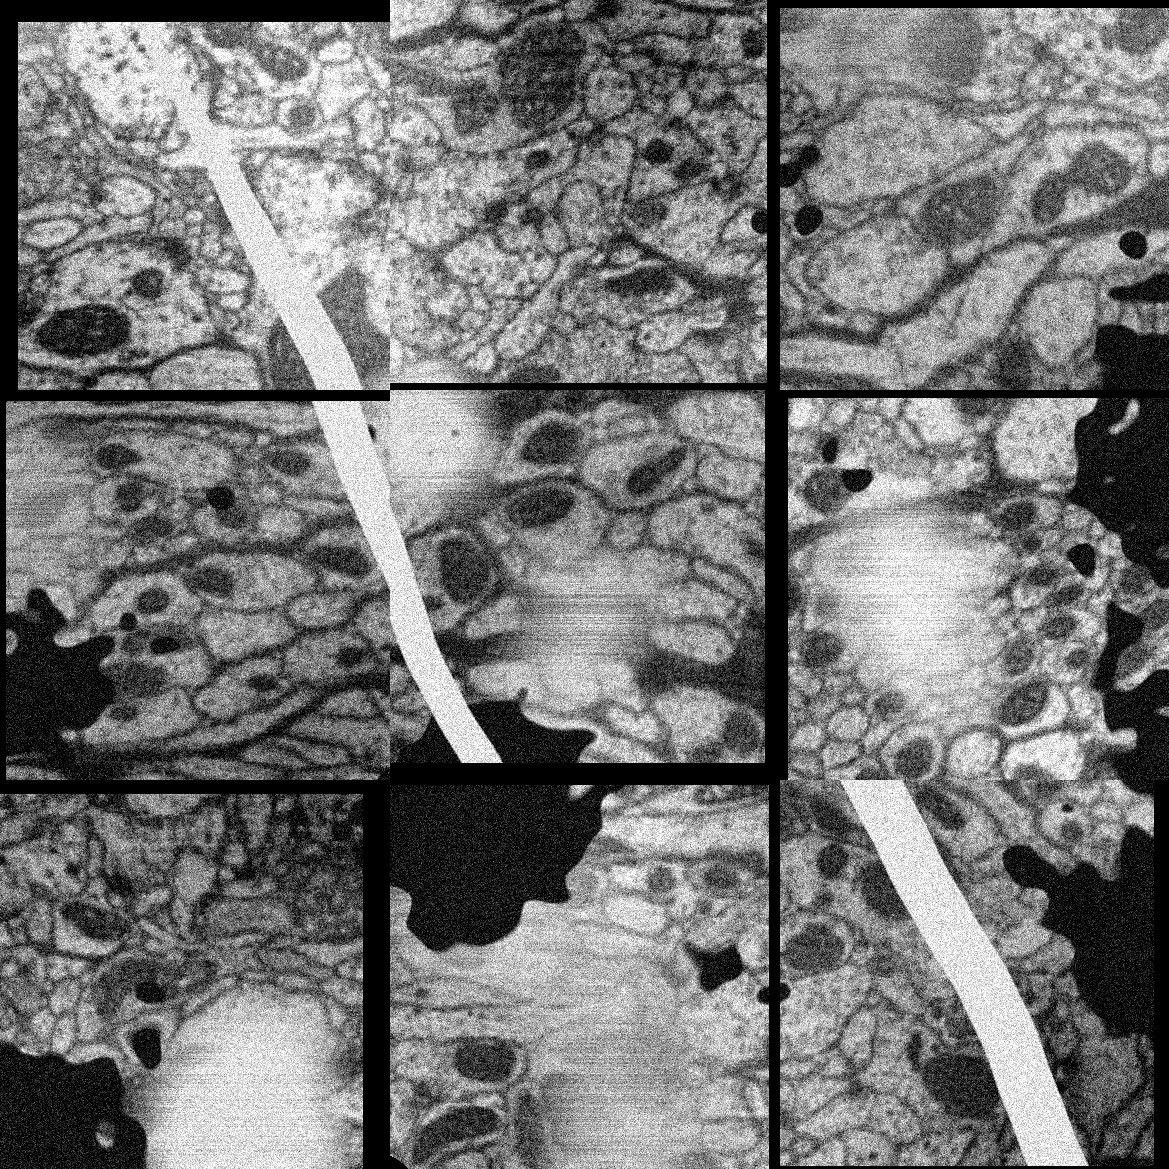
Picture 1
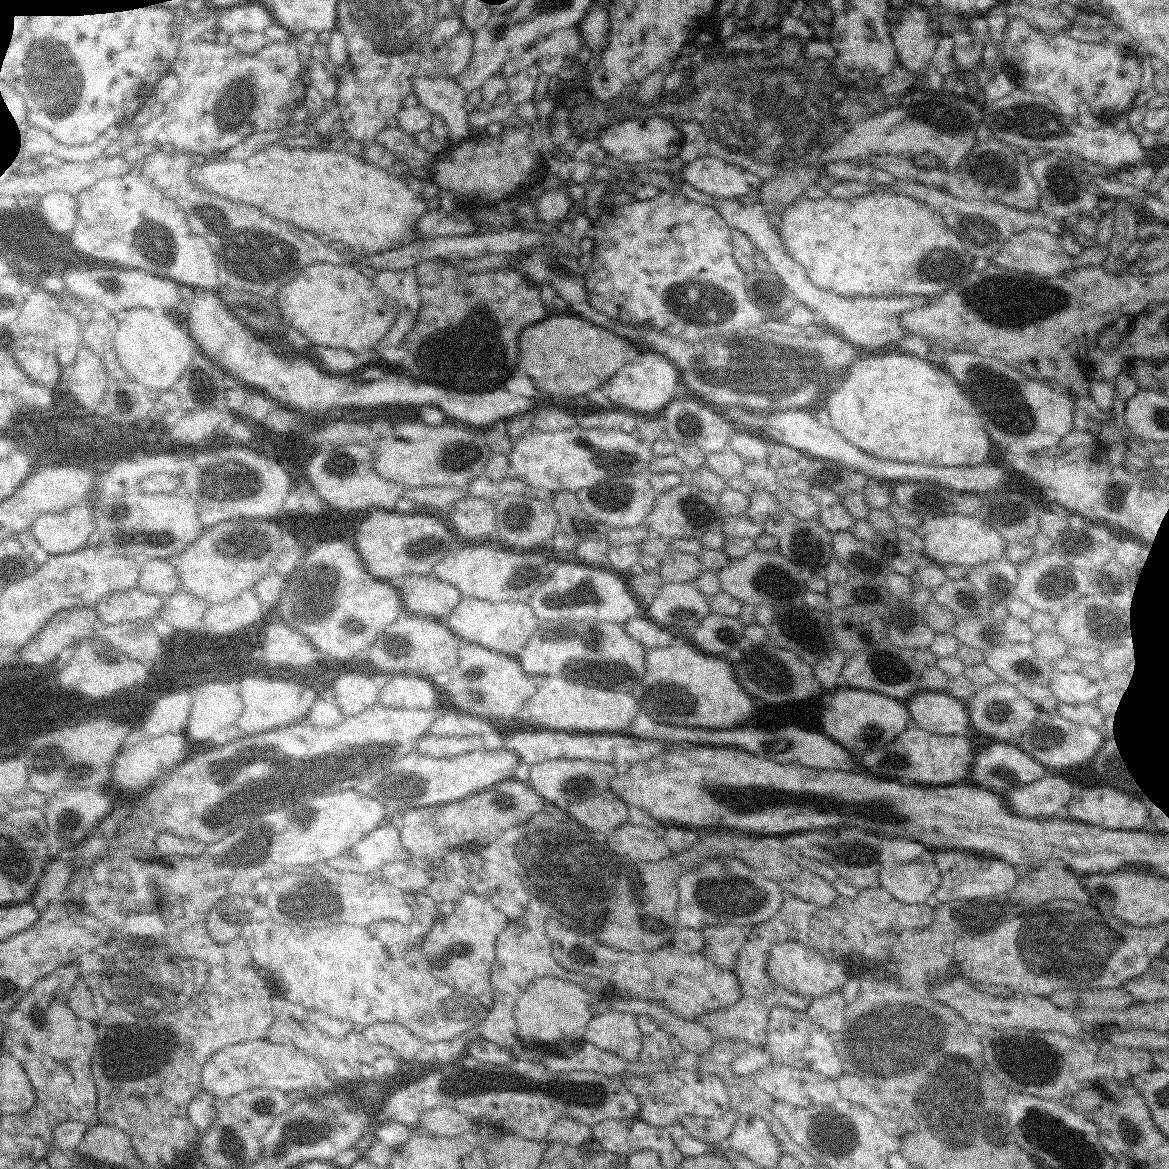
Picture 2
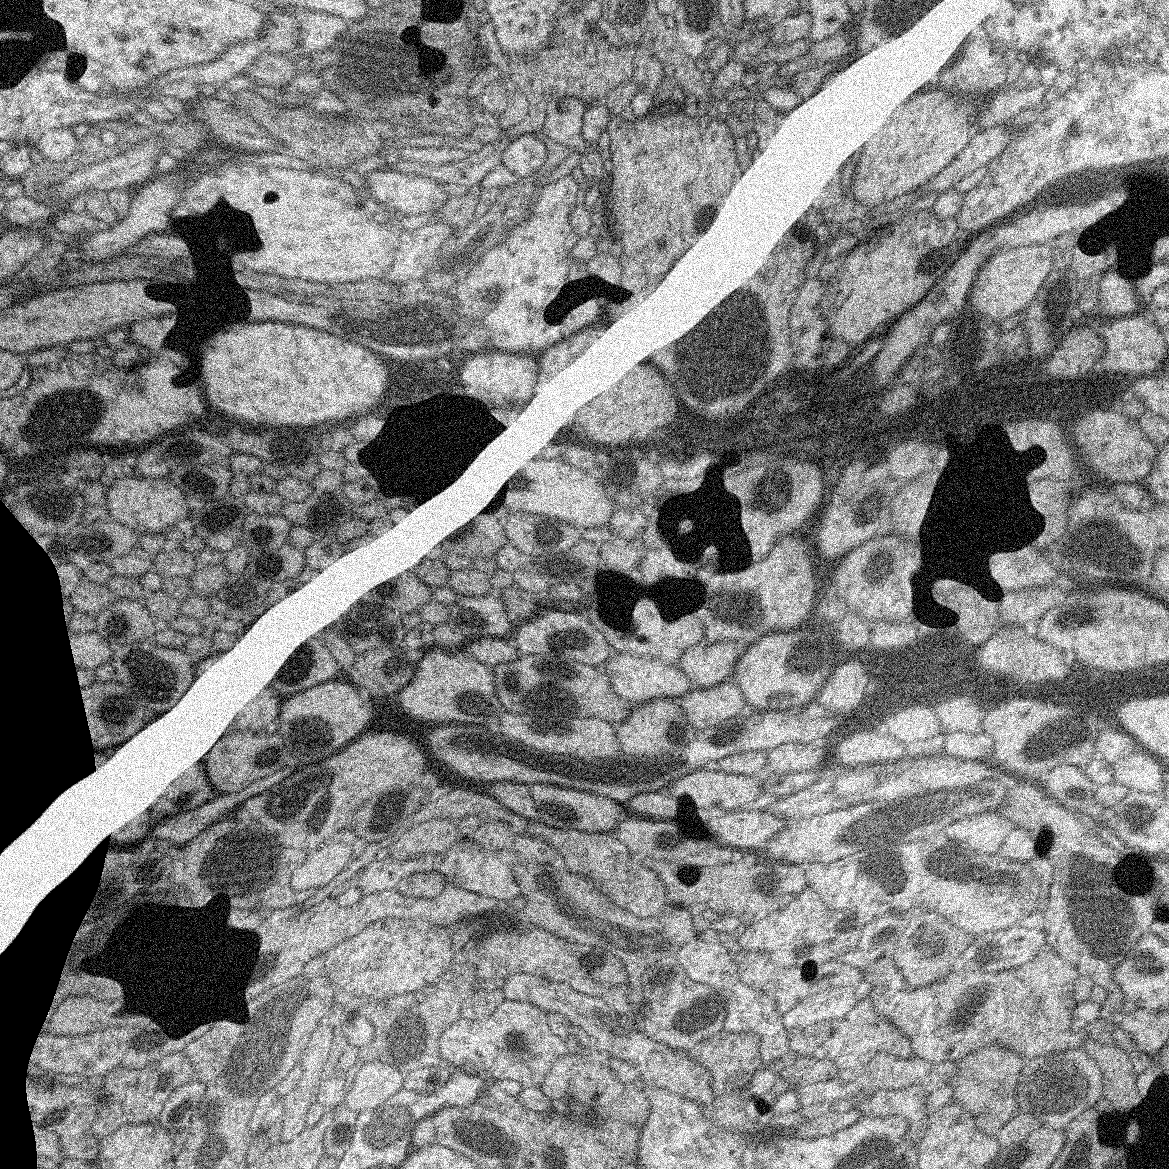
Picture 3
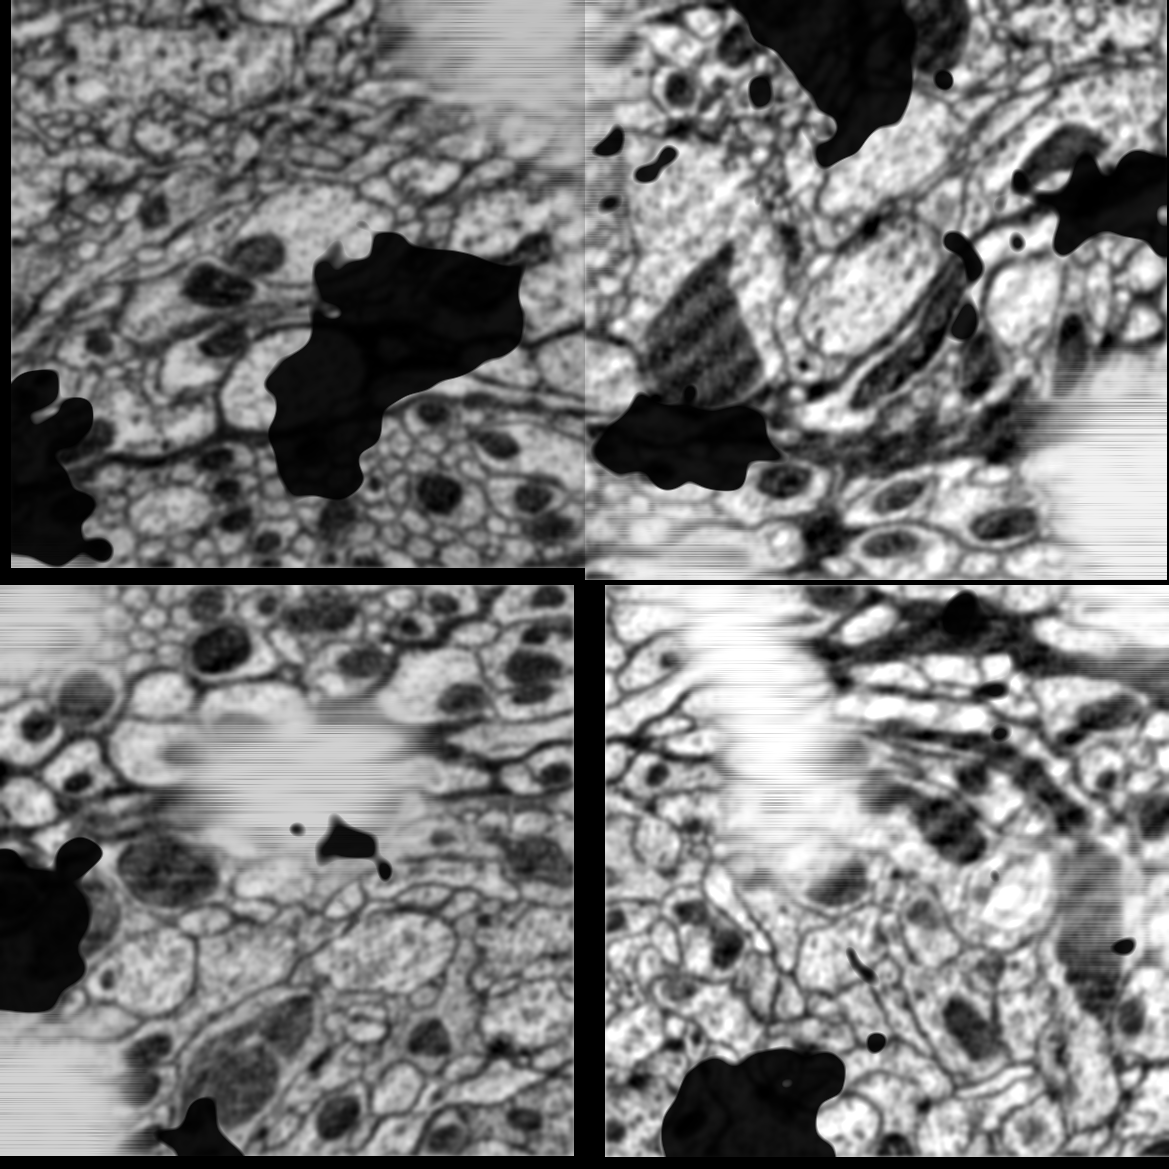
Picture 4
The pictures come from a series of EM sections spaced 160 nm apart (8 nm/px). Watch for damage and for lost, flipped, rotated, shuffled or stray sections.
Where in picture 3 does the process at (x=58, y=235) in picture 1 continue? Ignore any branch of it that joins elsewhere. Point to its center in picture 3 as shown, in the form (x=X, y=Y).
(x=412, y=194)

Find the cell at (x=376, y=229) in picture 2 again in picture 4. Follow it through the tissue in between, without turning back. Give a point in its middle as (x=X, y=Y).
(x=889, y=144)

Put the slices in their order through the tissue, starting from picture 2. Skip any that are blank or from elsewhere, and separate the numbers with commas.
2, 1, 4, 3

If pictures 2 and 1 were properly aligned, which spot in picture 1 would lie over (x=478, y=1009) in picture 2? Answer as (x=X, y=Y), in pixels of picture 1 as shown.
(x=648, y=216)

